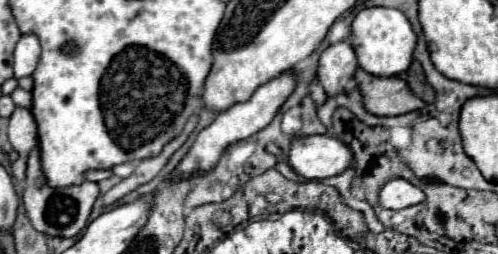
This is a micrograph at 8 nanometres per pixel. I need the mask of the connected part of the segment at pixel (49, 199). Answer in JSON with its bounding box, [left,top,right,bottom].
[23,146,99,238]

